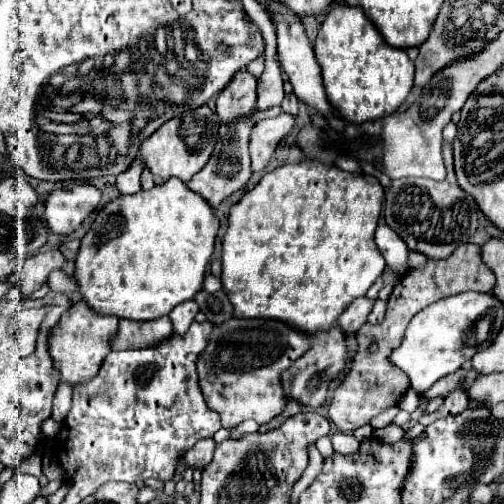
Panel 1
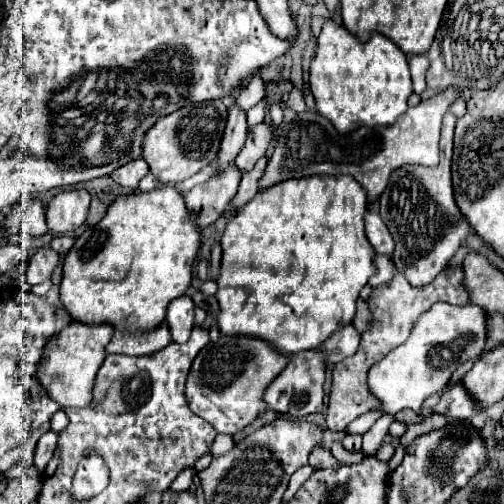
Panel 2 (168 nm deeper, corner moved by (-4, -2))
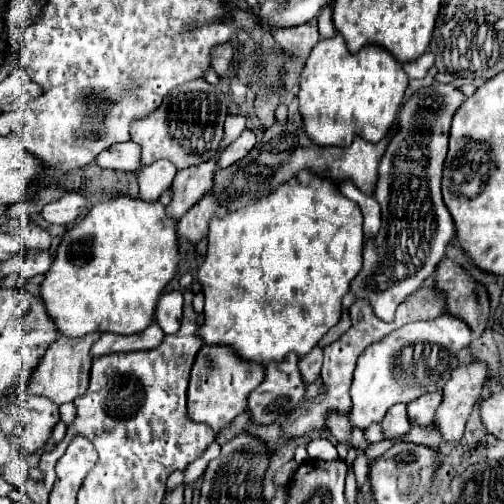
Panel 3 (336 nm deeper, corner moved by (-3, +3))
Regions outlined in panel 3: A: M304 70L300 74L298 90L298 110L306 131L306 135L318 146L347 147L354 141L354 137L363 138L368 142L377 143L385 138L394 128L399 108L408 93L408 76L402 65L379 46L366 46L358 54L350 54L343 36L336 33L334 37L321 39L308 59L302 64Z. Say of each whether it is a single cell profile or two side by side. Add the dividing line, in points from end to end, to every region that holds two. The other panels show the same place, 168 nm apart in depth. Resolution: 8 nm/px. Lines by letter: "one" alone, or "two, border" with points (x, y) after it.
A: one

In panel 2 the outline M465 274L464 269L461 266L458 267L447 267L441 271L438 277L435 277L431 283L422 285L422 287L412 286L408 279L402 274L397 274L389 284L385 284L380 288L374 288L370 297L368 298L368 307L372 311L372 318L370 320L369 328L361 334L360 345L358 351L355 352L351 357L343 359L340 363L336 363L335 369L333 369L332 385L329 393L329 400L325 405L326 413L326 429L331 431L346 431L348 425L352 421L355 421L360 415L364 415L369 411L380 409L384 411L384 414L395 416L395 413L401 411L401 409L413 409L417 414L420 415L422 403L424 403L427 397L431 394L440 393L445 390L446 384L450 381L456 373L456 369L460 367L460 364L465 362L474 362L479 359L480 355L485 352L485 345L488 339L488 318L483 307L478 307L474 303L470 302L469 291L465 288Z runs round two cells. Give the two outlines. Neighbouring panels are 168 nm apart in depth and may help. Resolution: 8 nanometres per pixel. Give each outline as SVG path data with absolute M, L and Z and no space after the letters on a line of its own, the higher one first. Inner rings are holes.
M461 266L447 267L431 283L422 287L412 286L402 274L397 274L389 284L374 288L368 298L368 307L372 311L369 328L361 334L358 351L351 357L336 363L333 369L329 400L325 405L326 429L346 431L348 425L360 415L380 408L380 402L374 398L368 386L368 372L373 364L379 363L392 349L396 349L408 339L415 322L437 302L452 305L468 305L469 291L465 288L465 274Z
M437 302L420 317L413 327L408 339L396 349L392 349L379 363L373 364L368 372L368 386L374 398L380 402L380 410L384 414L395 416L401 409L413 409L420 415L422 403L431 394L445 390L446 384L456 373L460 364L474 362L485 352L488 339L488 318L483 307L474 303L468 305L452 305Z

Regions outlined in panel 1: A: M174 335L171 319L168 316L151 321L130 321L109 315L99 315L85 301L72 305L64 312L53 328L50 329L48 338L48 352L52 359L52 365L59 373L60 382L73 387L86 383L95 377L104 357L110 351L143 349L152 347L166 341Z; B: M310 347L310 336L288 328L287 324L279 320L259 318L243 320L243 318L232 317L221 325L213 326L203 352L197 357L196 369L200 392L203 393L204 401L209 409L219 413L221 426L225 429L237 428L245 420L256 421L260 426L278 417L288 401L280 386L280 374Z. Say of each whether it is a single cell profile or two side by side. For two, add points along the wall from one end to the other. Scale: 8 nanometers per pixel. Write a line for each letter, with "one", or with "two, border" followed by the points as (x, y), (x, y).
A: two, border (119, 320), (109, 340), (111, 350)
B: one

